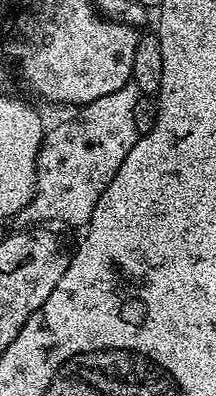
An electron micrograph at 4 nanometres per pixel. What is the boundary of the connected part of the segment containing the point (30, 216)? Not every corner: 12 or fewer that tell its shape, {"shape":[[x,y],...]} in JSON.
{"shape":[[139,88],[45,133],[21,223],[87,227],[138,137]]}

